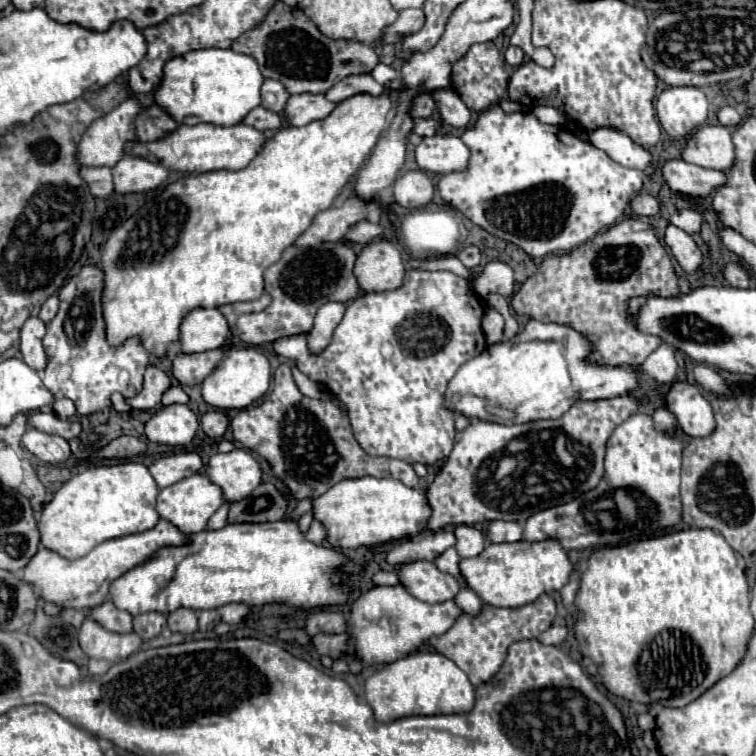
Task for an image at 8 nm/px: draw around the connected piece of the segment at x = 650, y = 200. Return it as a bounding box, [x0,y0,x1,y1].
[631,193,659,217]

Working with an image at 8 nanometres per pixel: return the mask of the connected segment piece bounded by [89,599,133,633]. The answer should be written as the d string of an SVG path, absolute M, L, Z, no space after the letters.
M107 599L105 603L93 607L93 609L89 611L89 615L91 615L97 623L101 623L105 629L109 629L109 631L113 631L113 633L133 631L133 625L131 625L131 619L133 619L133 617L131 617L127 611L117 609L117 607L113 605L113 601L109 601L109 599Z

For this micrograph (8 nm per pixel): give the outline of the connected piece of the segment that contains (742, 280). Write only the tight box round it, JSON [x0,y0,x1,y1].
[724,263,749,289]

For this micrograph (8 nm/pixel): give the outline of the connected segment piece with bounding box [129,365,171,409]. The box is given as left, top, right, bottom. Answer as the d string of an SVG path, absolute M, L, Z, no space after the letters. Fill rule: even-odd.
M147 367L145 371L145 383L143 389L129 399L129 405L133 409L155 409L161 405L163 393L171 387L171 379L157 367Z

